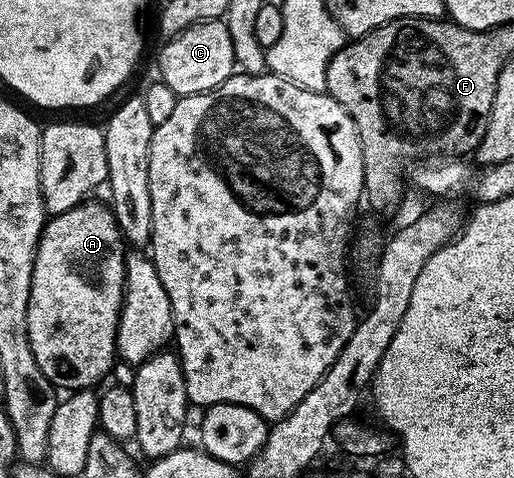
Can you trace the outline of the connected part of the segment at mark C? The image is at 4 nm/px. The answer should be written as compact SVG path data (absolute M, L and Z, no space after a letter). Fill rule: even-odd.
M223 19L202 22L182 30L182 34L163 41L160 48L159 83L170 86L177 98L190 94L202 94L220 88L237 71L234 58L234 42Z

